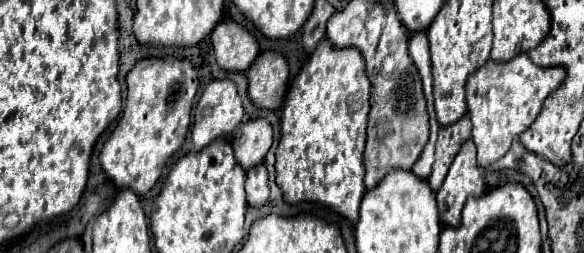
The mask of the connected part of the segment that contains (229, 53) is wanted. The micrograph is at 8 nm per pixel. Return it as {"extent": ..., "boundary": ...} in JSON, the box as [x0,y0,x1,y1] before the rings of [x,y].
{"extent":[211,19,259,71],"boundary":[[[221,19],[211,33],[213,51],[221,69],[247,71],[259,53],[257,39],[233,19]]]}

